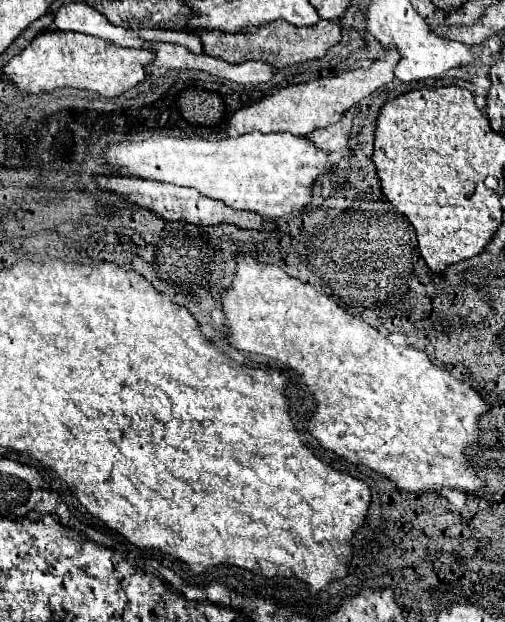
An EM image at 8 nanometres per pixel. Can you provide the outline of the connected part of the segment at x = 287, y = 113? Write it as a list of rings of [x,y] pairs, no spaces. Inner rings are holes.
[[[389,48],[369,68],[281,88],[275,94],[265,96],[263,100],[251,104],[251,106],[245,106],[243,110],[237,110],[227,120],[227,130],[237,130],[239,134],[259,130],[259,132],[291,132],[297,136],[307,136],[313,130],[339,122],[351,106],[357,106],[363,98],[367,98],[381,86],[389,84],[393,80],[393,68],[397,66],[399,60],[401,60],[399,52],[395,48]]]

